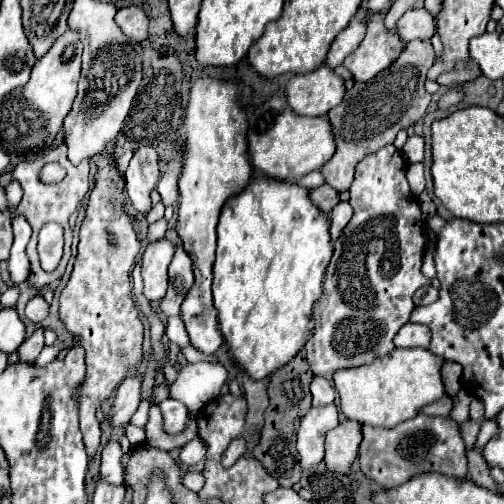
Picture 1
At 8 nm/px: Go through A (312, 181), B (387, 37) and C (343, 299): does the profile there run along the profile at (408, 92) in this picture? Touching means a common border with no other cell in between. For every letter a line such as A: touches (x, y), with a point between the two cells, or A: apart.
A: touches (323, 176)
B: touches (384, 69)
C: touches (362, 159)

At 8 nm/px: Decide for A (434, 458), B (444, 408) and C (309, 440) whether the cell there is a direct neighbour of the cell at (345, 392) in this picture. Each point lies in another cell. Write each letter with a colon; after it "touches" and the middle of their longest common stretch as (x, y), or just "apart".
A: touches (392, 427)
B: touches (432, 403)
C: touches (338, 409)

